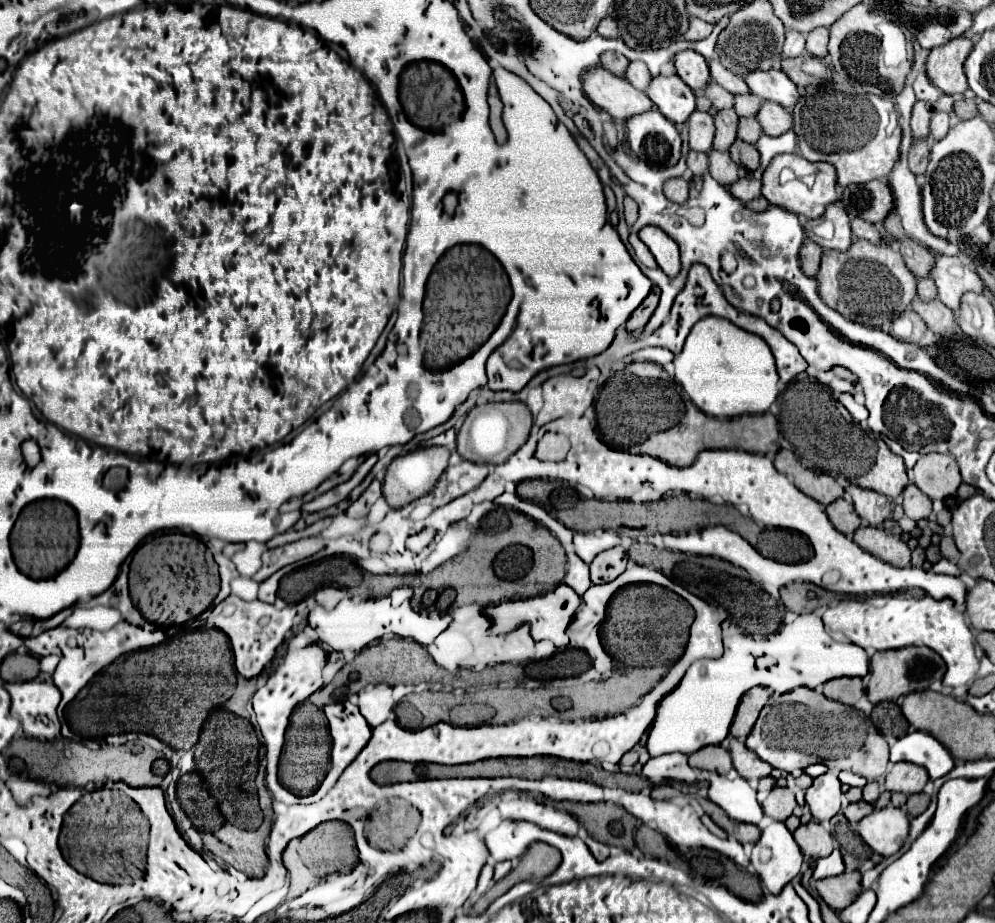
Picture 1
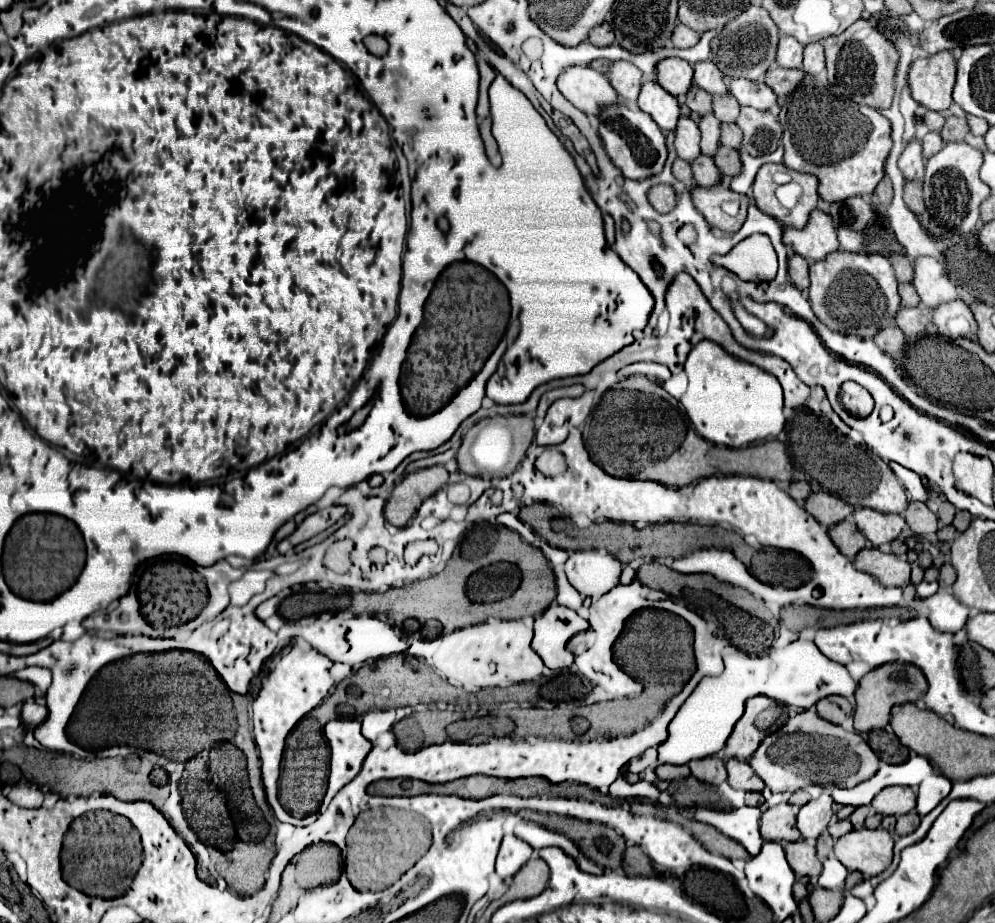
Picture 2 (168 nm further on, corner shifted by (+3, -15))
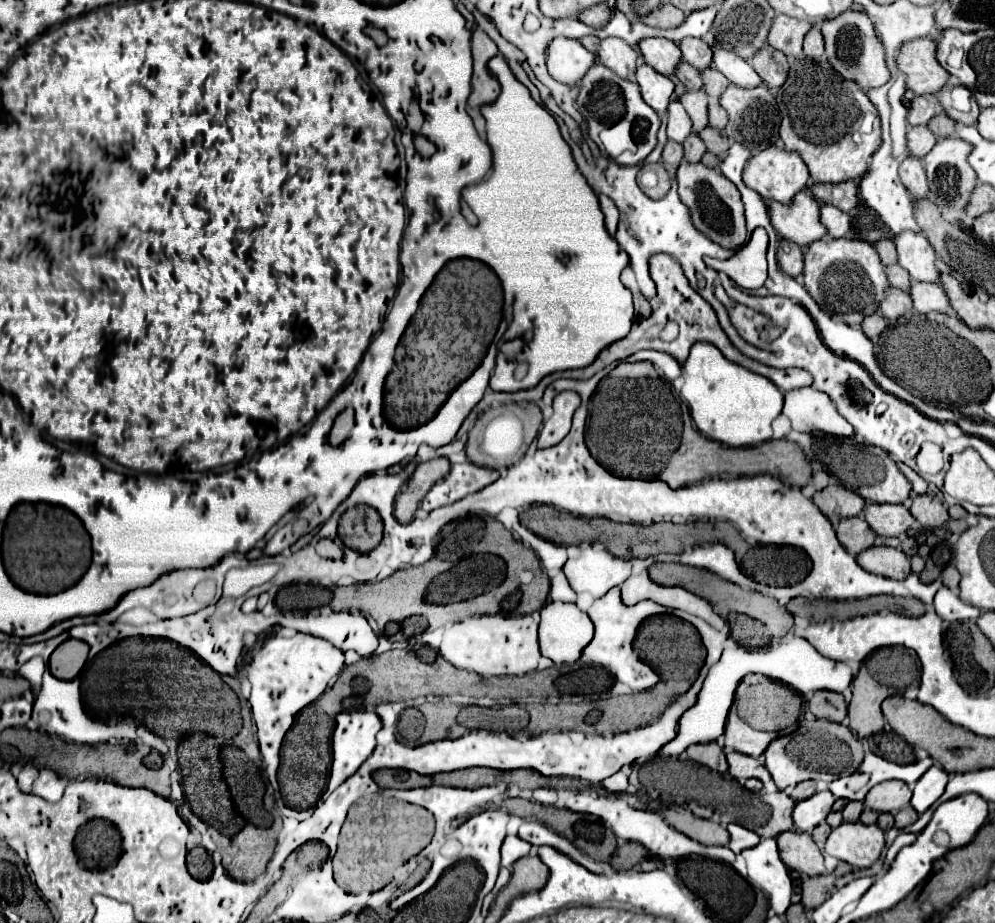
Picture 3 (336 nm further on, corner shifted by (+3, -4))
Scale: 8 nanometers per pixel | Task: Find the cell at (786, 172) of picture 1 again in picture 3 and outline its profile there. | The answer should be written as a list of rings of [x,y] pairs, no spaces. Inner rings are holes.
[[[767,147],[765,151],[761,151],[759,155],[753,155],[743,171],[743,181],[749,189],[757,191],[765,201],[779,201],[789,205],[793,201],[793,197],[807,189],[809,183],[809,169],[803,163],[803,159],[799,157],[799,153],[789,153],[777,147]]]

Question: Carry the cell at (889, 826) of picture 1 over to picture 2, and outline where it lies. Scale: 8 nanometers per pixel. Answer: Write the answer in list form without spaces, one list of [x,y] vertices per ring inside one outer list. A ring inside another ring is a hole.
[[[877,828],[877,830],[851,830],[847,832],[843,838],[837,840],[835,848],[833,848],[833,856],[849,870],[857,870],[863,876],[877,876],[881,874],[893,860],[893,838],[887,830]]]

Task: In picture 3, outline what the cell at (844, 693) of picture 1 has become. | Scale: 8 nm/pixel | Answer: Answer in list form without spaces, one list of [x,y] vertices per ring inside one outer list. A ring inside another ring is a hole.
[[[815,691],[815,695],[807,701],[807,705],[817,719],[829,719],[841,723],[847,715],[847,703],[843,695],[833,691]]]

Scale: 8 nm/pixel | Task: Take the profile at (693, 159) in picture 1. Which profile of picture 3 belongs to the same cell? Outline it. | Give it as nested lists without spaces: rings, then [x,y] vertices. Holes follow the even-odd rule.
[[[667,141],[665,149],[663,149],[663,163],[679,165],[681,161],[683,161],[683,145],[675,143],[675,141]]]

